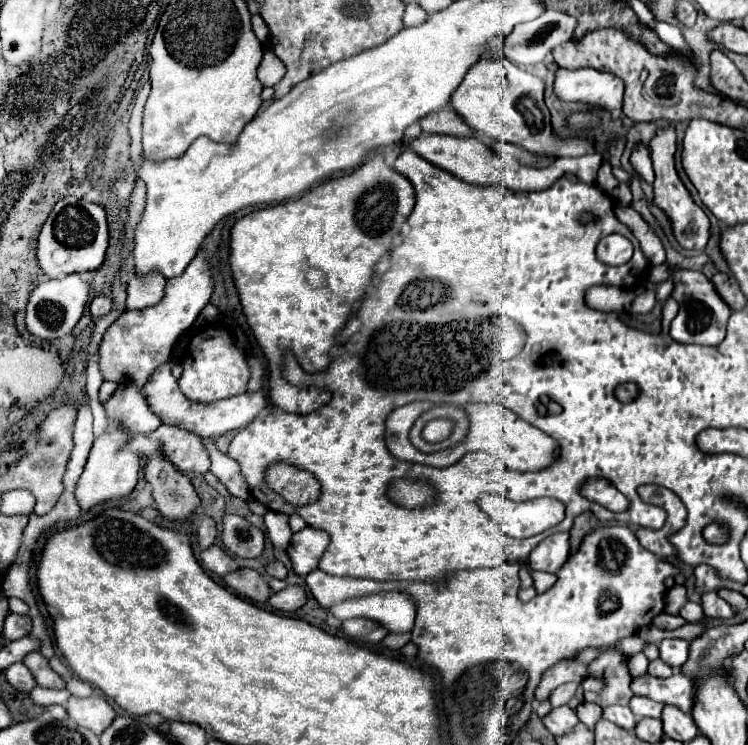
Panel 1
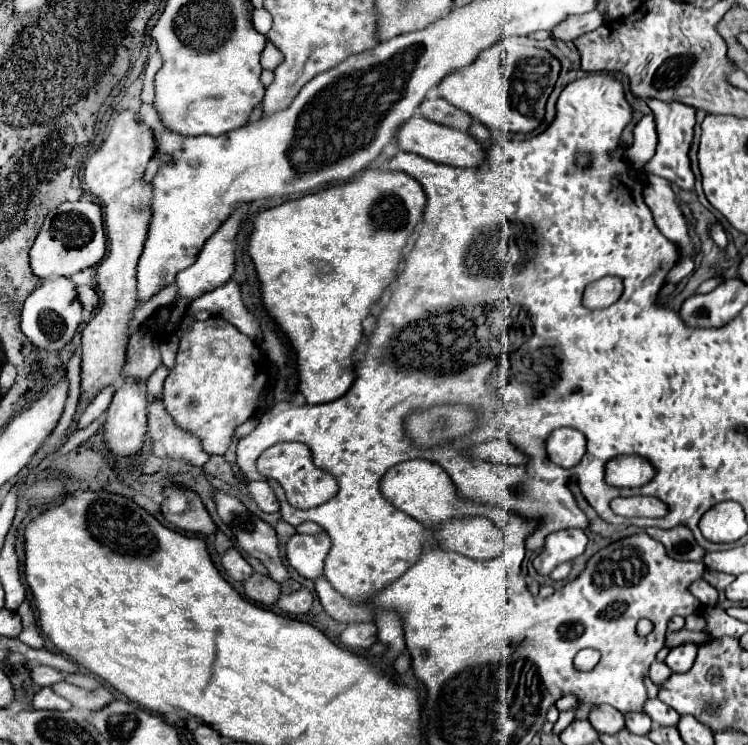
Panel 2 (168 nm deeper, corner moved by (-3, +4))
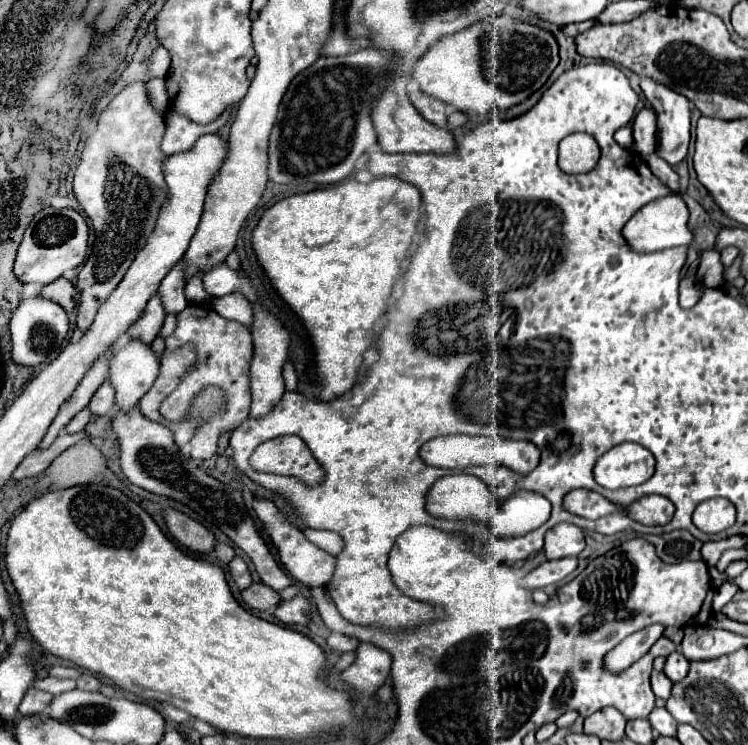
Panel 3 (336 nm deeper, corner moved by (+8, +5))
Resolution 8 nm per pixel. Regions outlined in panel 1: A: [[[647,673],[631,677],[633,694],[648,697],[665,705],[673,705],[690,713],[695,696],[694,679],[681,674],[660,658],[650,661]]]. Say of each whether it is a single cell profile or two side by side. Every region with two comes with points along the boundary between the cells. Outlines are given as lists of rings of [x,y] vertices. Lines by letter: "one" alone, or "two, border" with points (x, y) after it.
A: two, border (675, 672), (666, 677), (647, 673)

